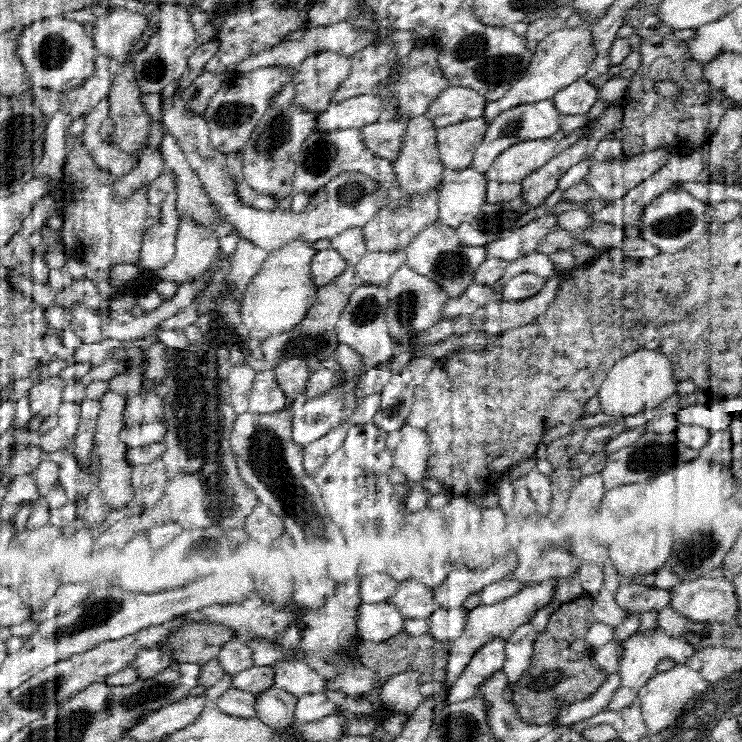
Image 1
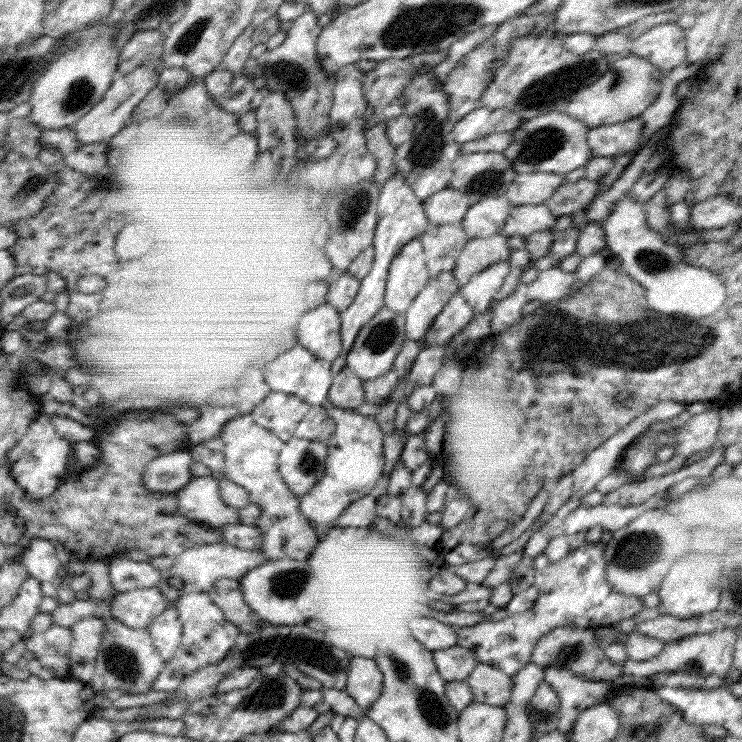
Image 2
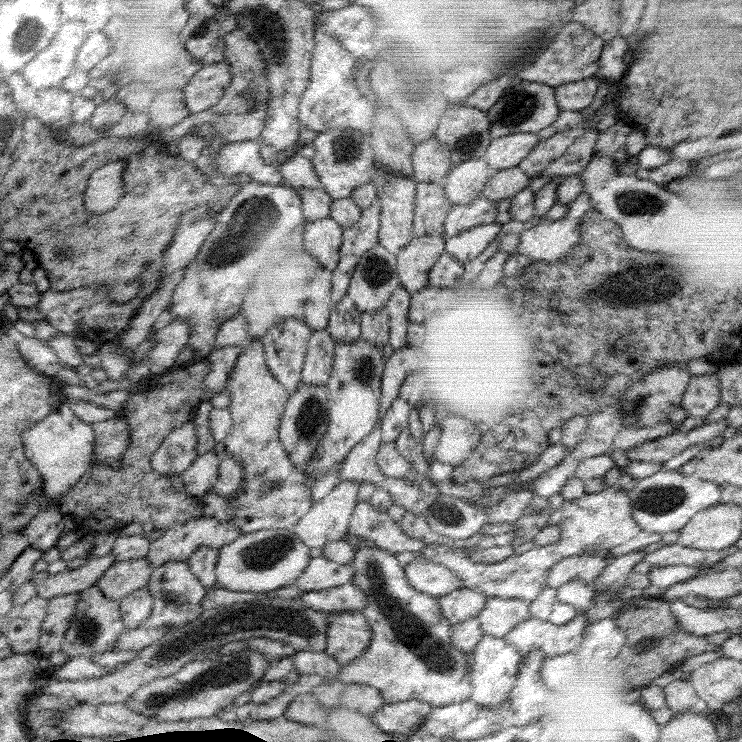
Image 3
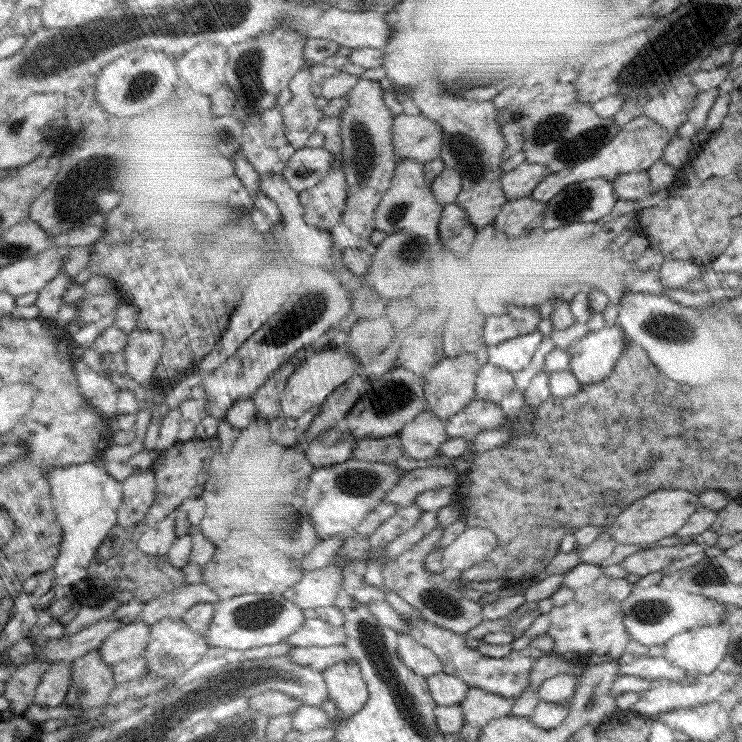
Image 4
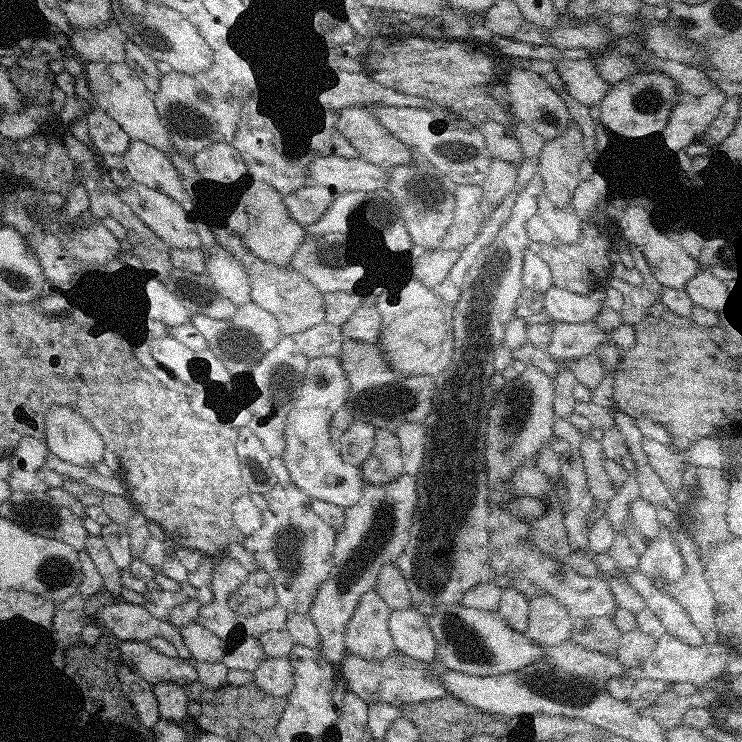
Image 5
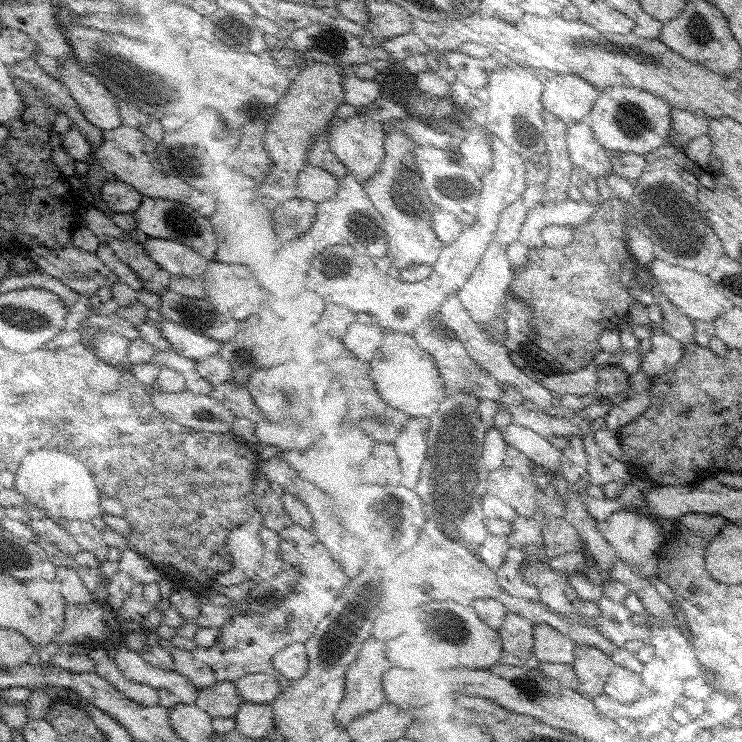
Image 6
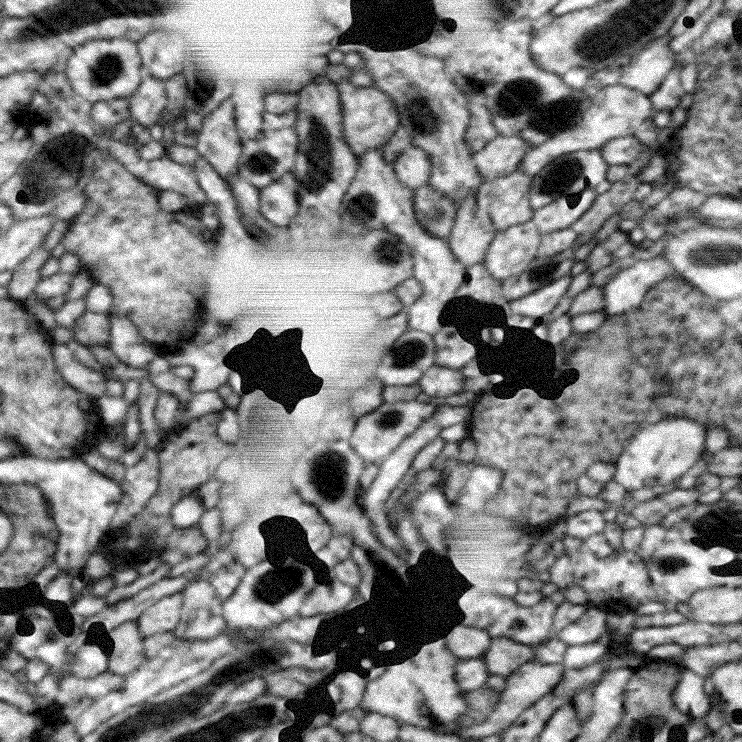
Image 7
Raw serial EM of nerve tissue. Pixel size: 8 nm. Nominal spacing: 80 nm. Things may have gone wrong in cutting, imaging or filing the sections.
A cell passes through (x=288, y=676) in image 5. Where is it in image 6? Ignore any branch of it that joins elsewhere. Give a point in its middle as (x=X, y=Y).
(x=255, y=720)

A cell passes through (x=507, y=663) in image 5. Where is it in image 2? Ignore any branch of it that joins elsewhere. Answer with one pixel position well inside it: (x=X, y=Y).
(x=287, y=593)

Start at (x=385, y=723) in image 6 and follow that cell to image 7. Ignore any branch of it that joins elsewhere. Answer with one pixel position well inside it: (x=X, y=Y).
(x=349, y=680)

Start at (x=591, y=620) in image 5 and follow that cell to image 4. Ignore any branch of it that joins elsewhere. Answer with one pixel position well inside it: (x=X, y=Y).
(x=91, y=686)

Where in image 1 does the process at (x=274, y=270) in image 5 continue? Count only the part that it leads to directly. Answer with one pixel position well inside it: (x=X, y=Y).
(x=391, y=231)

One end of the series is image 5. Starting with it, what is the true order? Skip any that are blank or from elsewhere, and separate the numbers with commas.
5, 1, 6, 7, 4, 3, 2

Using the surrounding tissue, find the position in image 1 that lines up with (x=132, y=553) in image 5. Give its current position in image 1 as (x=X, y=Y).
(x=545, y=500)

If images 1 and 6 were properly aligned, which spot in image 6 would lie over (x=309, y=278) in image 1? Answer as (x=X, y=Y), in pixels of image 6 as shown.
(x=374, y=352)

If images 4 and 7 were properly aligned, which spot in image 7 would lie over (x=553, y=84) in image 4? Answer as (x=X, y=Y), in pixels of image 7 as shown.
(x=517, y=48)

